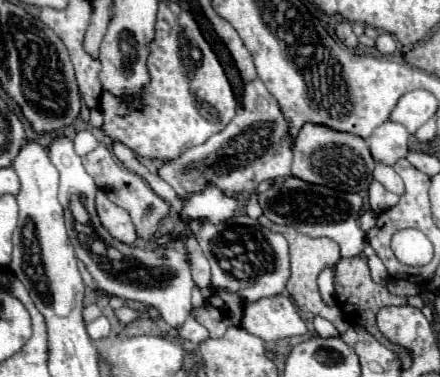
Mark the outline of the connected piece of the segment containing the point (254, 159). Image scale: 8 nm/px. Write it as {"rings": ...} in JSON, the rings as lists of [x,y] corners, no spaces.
{"rings":[[[255,79],[245,85],[243,107],[229,121],[229,125],[209,137],[205,143],[187,149],[181,157],[167,161],[159,169],[159,175],[175,189],[179,197],[185,197],[185,193],[195,193],[197,189],[205,189],[209,181],[225,189],[225,193],[249,195],[259,187],[261,181],[289,177],[291,161],[293,153],[289,125],[277,105],[277,99],[259,79]]]}

